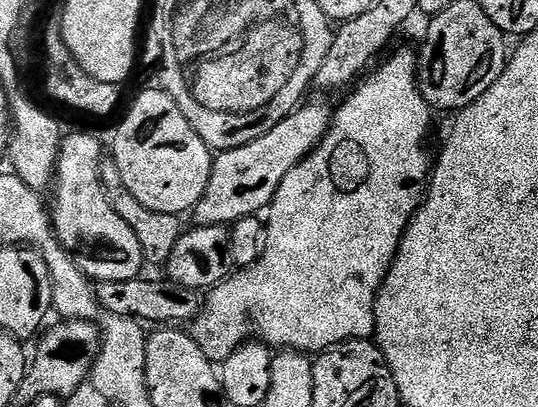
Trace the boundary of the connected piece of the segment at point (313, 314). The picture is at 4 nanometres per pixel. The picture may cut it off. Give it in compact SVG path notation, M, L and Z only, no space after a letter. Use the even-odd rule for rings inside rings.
M408 47L402 48L401 51L394 51L383 60L383 62L385 61L384 64L381 62L371 74L361 78L355 84L354 90L351 92L353 95L341 107L335 108L332 126L324 134L323 141L297 167L290 169L290 173L286 173L286 177L282 177L282 185L278 185L271 203L266 208L264 246L260 252L259 261L254 265L237 270L229 275L223 283L219 283L218 286L207 292L208 299L206 295L200 312L190 323L192 339L202 349L204 355L222 361L226 357L230 357L230 353L234 353L234 349L238 349L243 343L247 343L251 339L266 343L273 349L319 353L328 351L331 347L336 347L340 343L348 343L351 339L371 340L375 336L376 295L392 267L392 262L398 253L400 242L406 233L409 221L416 216L416 210L424 202L428 190L428 181L433 169L430 159L428 163L427 147L428 130L432 127L434 111L433 108L429 107L428 102L424 100L420 92L418 55L415 50L411 51Z

